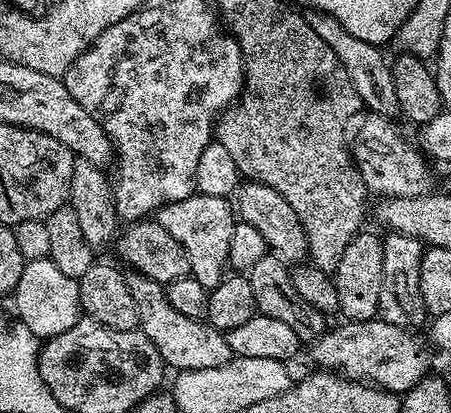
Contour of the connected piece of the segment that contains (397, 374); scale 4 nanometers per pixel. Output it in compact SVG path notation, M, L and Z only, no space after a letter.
M382 320L342 323L336 330L328 329L310 343L311 358L318 369L334 372L344 379L364 384L374 384L380 390L390 390L402 396L412 390L422 378L428 377L431 362L423 351L424 339L405 326L394 326Z

